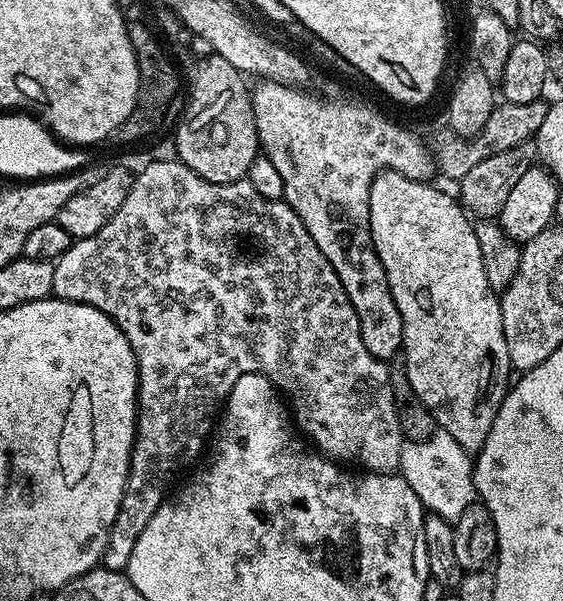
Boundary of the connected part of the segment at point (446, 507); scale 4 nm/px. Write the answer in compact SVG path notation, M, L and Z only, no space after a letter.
M438 430L424 442L403 443L398 468L429 515L453 522L464 514L464 510L468 510L470 504L475 503L472 456L464 450L464 446L460 446L460 442L456 442L456 438L452 438L452 434Z

